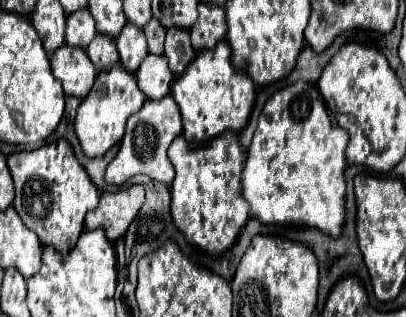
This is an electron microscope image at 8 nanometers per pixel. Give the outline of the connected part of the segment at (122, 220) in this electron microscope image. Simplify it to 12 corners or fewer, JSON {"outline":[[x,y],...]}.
{"outline":[[144,187],[102,193],[86,229],[110,241],[128,231],[144,203]]}

